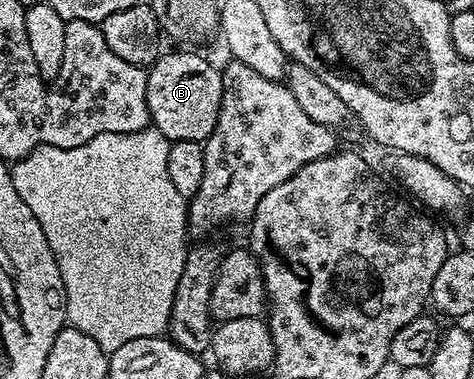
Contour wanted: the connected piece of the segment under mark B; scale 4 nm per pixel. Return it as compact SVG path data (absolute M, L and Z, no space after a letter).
M168 51L158 55L147 71L150 124L172 142L195 141L204 144L215 129L215 121L219 121L219 105L223 101L221 71L193 51Z

